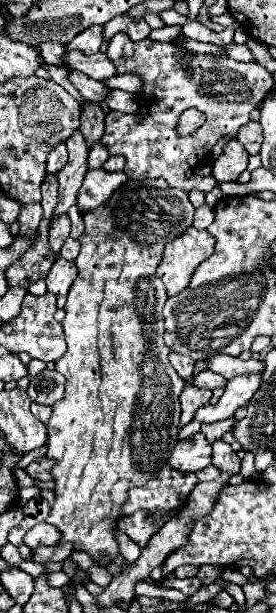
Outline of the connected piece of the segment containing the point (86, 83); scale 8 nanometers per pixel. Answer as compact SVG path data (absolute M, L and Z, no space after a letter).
M70 71L68 81L78 89L78 93L82 95L84 101L100 103L104 99L104 95L108 93L108 87L102 81L94 81L94 79L86 77L84 73L78 73L78 71Z

